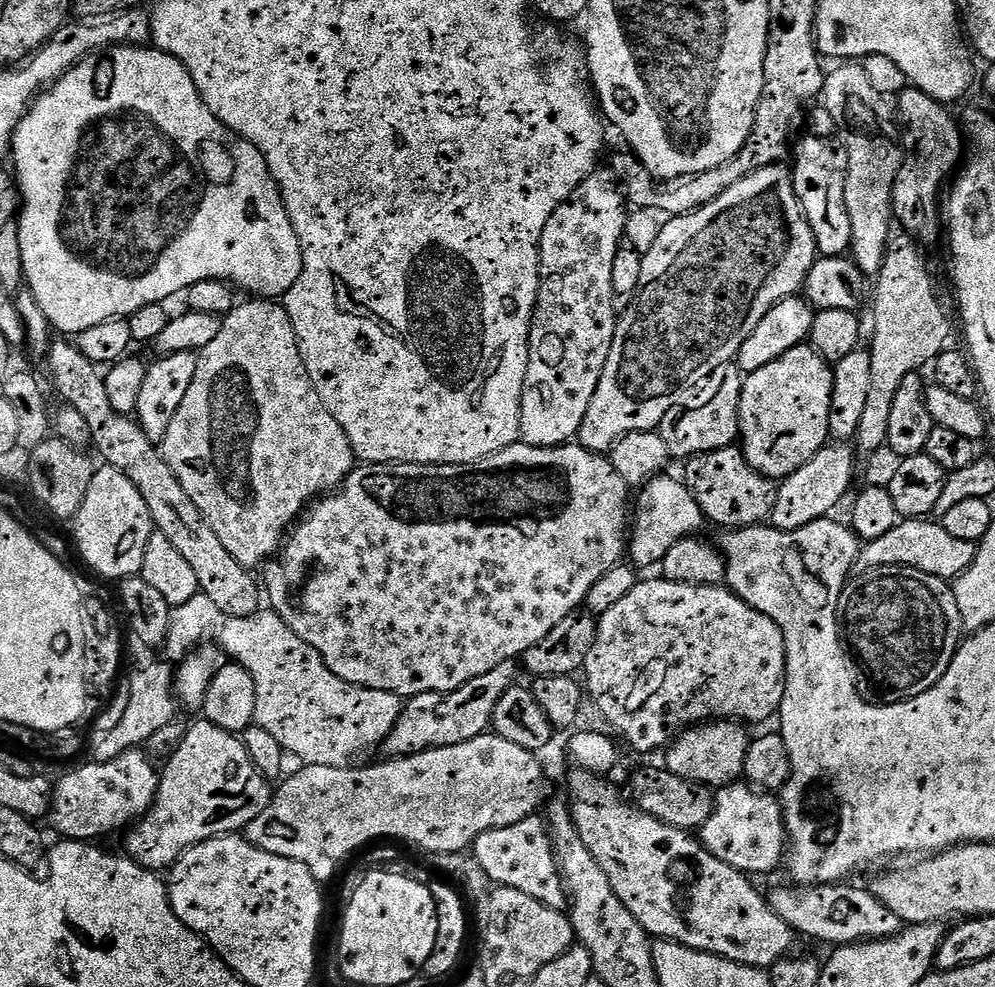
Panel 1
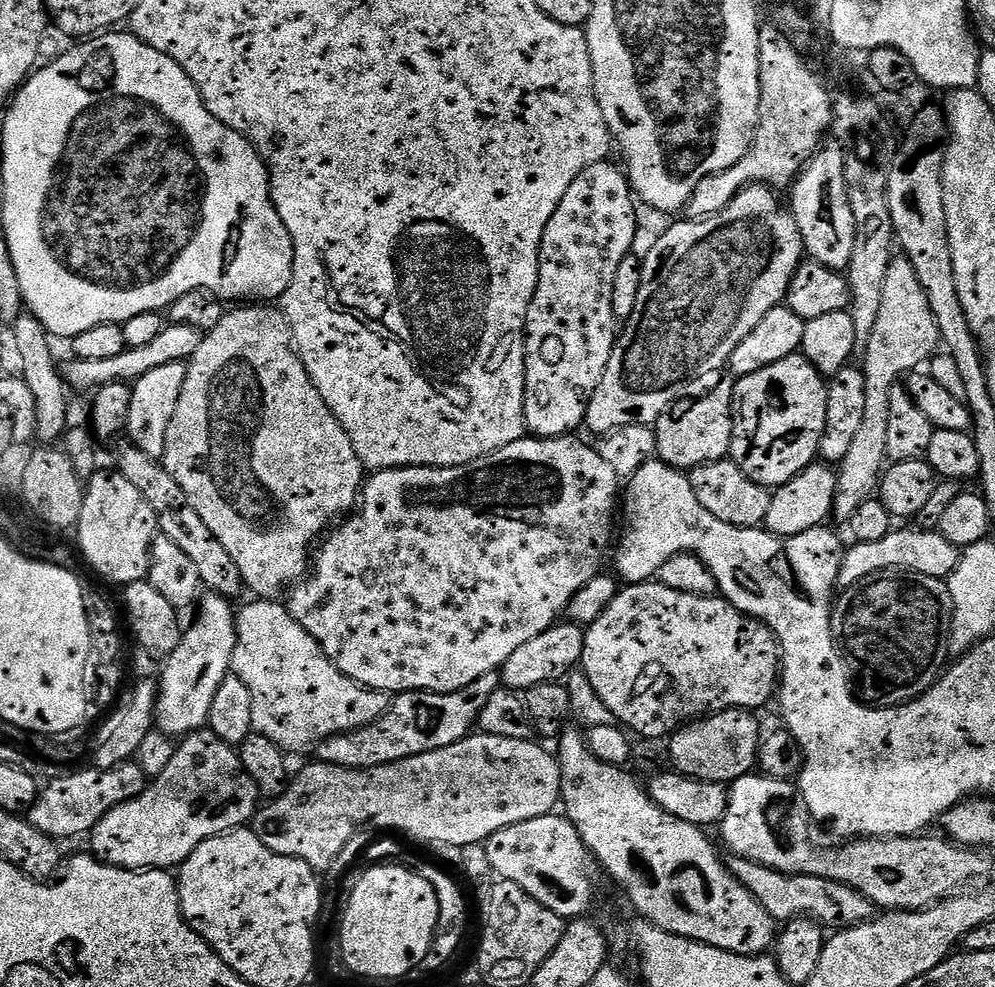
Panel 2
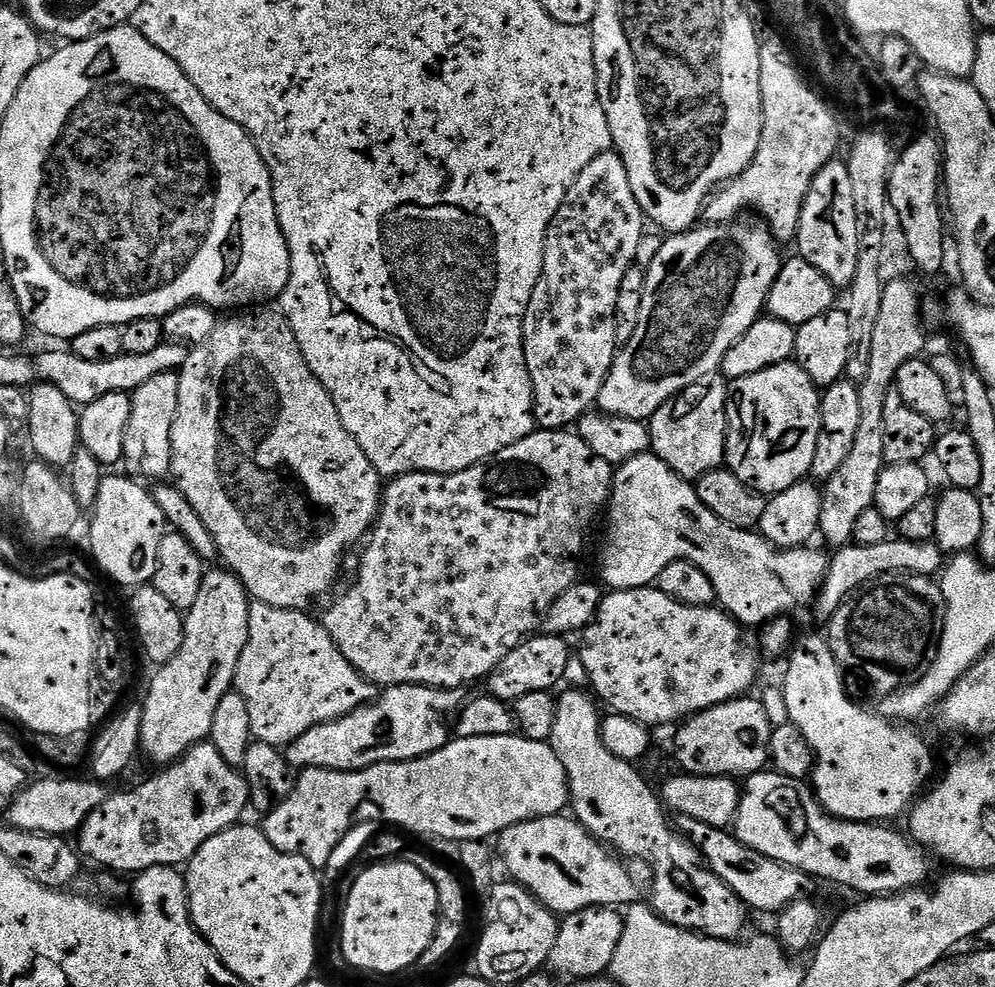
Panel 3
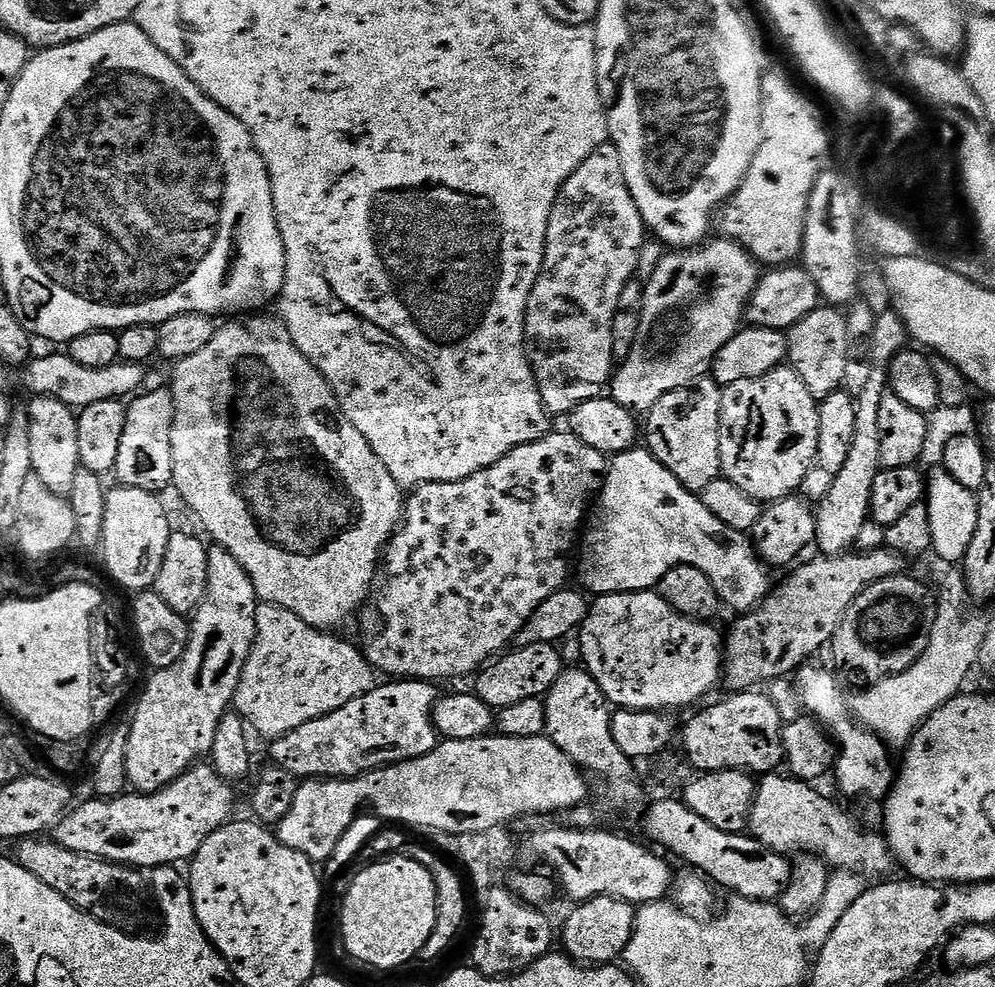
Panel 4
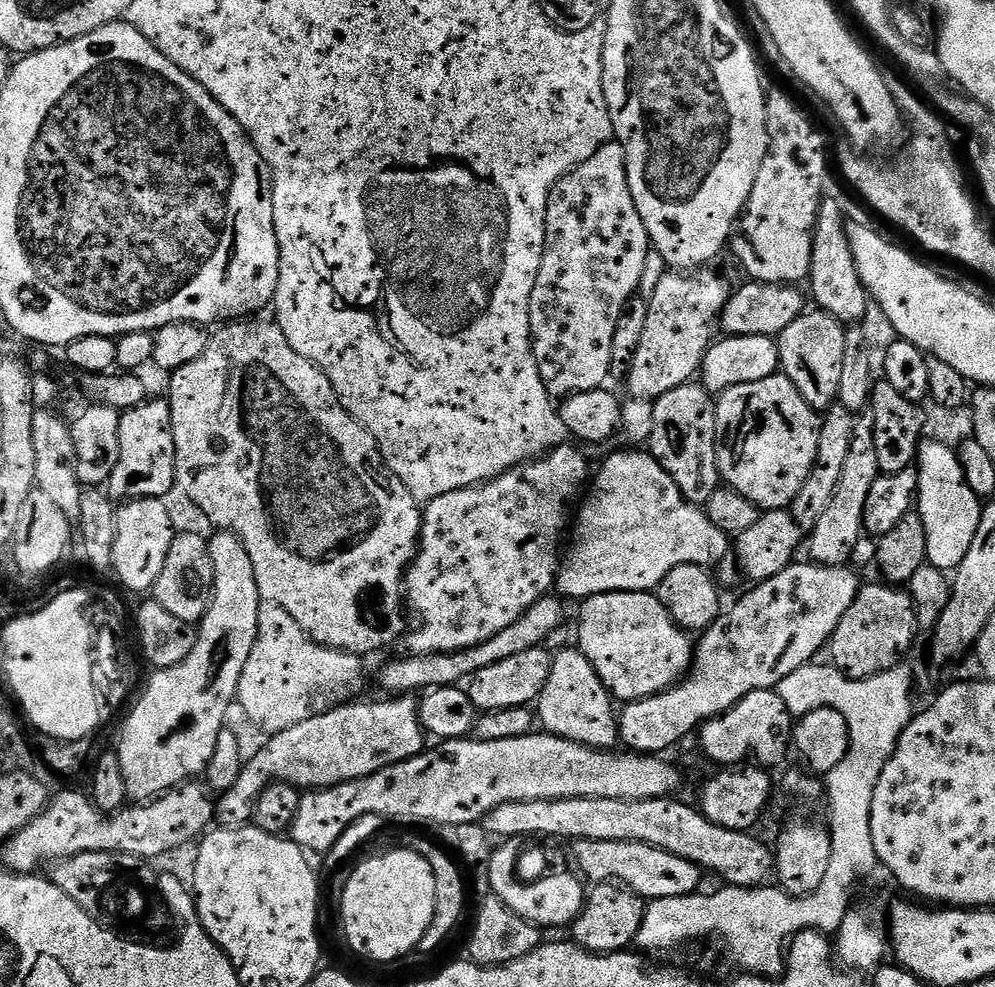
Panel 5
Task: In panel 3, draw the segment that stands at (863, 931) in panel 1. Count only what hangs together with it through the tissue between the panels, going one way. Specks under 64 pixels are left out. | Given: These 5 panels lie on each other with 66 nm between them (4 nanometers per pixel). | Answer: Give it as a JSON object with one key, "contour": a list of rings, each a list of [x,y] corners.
{"contour":[[[676,816],[674,824],[680,835],[689,840],[707,860],[710,870],[714,870],[714,874],[718,874],[718,878],[722,878],[722,882],[726,882],[726,886],[730,886],[730,890],[734,890],[736,897],[753,913],[778,914],[786,906],[790,906],[790,902],[801,899],[807,893],[804,891],[810,884],[810,878],[806,873],[782,862],[774,862],[774,858],[766,858],[758,854],[758,850],[750,850],[750,846],[737,840],[731,831],[706,826],[706,822],[685,816]]]}

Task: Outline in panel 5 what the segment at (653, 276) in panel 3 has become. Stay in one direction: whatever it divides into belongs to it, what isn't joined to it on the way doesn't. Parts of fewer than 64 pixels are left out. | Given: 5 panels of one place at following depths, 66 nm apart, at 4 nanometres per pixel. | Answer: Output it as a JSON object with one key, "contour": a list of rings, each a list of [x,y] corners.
{"contour":[[[680,270],[665,271],[658,290],[650,297],[644,313],[644,325],[634,354],[626,384],[633,397],[655,402],[662,394],[689,383],[699,373],[704,356],[714,343],[717,320],[734,291],[724,276],[712,270],[685,274]]]}

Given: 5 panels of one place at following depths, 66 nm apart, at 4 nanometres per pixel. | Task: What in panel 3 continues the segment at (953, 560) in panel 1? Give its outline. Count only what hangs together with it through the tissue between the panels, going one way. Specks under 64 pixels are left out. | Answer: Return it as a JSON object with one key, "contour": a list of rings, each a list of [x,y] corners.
{"contour":[[[890,538],[886,542],[878,542],[878,546],[862,546],[851,543],[831,553],[828,562],[828,572],[824,575],[824,582],[815,597],[816,608],[831,618],[844,605],[849,596],[860,591],[882,576],[893,574],[911,574],[913,576],[935,577],[946,563],[945,553],[941,552],[935,542],[926,540],[912,541],[901,538]]]}

